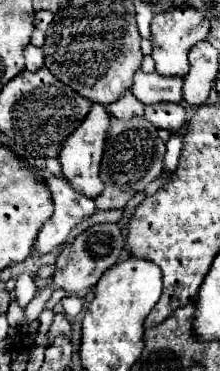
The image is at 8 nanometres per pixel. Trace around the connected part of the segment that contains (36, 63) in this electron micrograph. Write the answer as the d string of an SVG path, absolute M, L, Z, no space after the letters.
M28 44L24 48L24 58L26 58L26 70L28 72L36 72L36 70L40 70L44 66L44 54L42 54L42 50L36 48L36 46L32 46L32 44Z

